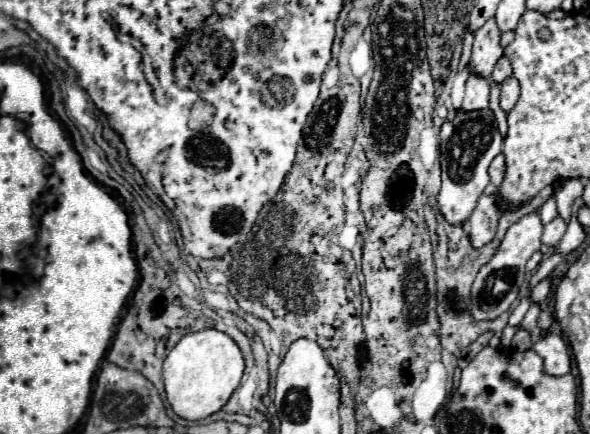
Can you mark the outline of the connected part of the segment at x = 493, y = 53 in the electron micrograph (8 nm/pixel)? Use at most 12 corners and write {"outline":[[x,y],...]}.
{"outline":[[490,18],[474,38],[472,72],[490,78],[504,54]]}

